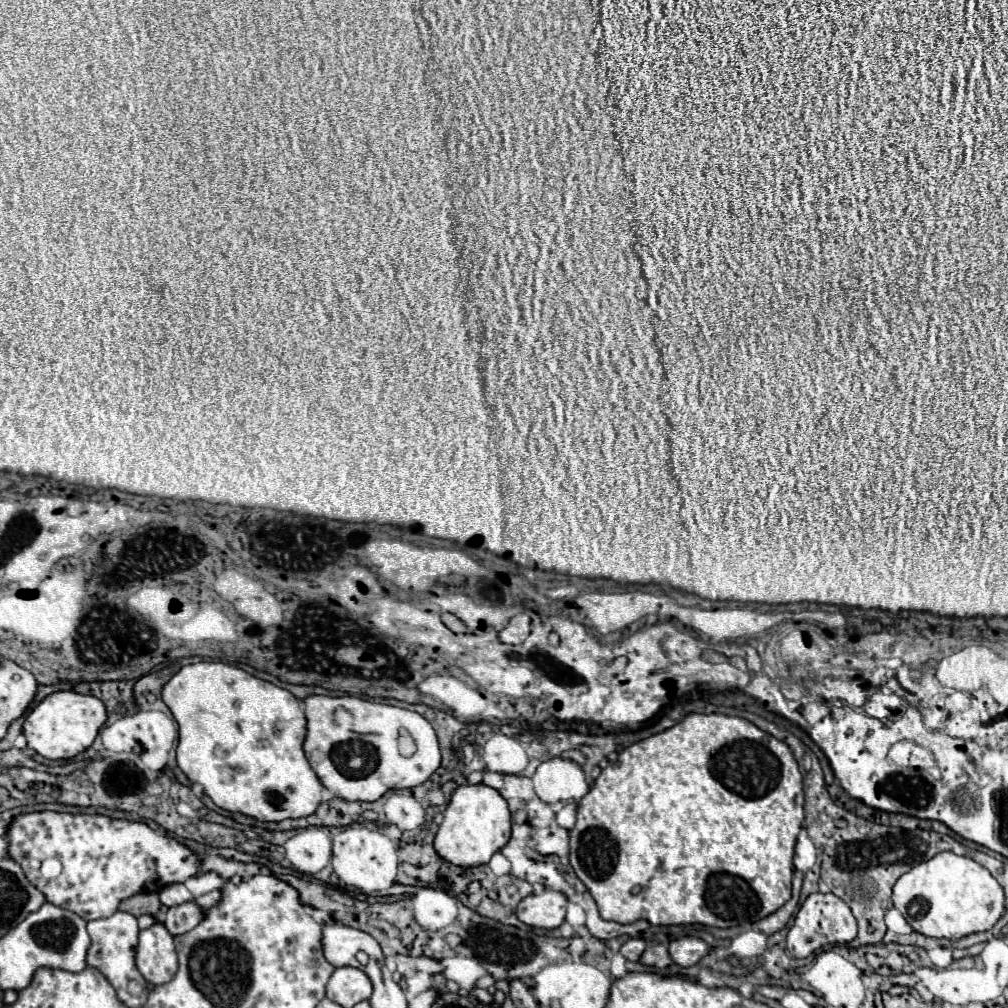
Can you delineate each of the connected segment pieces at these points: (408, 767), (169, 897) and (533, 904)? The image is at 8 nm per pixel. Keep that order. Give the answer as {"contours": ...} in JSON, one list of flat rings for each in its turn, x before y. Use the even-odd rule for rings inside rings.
{"contours":[[[309,696,303,700,307,714,305,754,325,788,343,800,375,802,389,790,415,788,429,780,441,766,441,750,433,726,417,712,377,704,355,696],[405,728,417,750,413,756,399,752,399,732]],[[169,884,159,890,159,900,165,906,179,906,189,900,193,900,191,892,185,888,185,884]],[[545,890,543,894,531,894,517,906,517,918,533,928,553,930,565,922,567,898,561,892]]]}

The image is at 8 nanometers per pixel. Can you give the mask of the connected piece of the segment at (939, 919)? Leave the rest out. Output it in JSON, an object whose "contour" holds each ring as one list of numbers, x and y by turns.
{"contour":[[941,852,903,874,893,886,893,904,915,932,931,938,947,938,951,942,991,930,1005,912,1003,888,989,870,953,852]]}

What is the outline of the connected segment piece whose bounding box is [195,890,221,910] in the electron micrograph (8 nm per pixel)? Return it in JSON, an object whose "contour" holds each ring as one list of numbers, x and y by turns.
{"contour":[[213,890,213,892,209,892,209,894,203,894,203,896,199,896,195,902,201,906,201,908,211,908,211,906,215,906,217,902,221,900,221,892,219,890]]}

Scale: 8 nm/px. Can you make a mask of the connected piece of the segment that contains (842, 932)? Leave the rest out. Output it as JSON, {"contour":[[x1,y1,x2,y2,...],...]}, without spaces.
{"contour":[[817,892,817,894,811,894,801,904,797,918,795,918,795,922,787,934,787,952,793,958,807,958,823,946,849,944,855,936,857,936,857,920,855,920,851,908,831,892,827,892,827,894]]}

